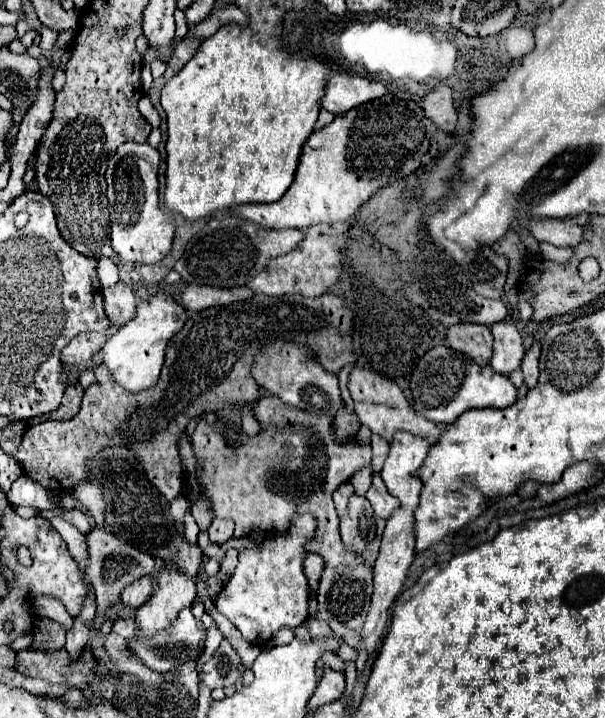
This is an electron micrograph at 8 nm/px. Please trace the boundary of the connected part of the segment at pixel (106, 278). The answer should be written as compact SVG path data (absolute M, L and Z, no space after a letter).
M98 259L98 277L100 277L100 283L104 289L108 287L114 287L118 281L120 281L120 275L118 275L118 267L116 263L112 263L112 259Z

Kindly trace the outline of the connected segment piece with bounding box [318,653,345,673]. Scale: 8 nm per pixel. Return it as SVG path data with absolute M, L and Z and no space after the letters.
M324 653L324 655L320 658L320 661L318 661L318 665L319 664L328 665L337 671L345 673L344 661L334 653Z

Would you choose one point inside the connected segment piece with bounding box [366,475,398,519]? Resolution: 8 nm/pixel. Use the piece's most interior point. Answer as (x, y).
(382, 502)

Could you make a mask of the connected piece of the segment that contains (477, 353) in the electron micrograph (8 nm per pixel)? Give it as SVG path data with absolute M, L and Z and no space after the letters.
M458 323L448 327L448 345L454 351L462 351L464 355L472 357L480 365L490 365L492 357L492 331L484 325L474 323Z

